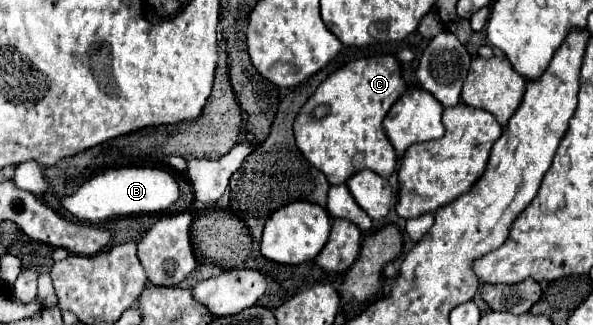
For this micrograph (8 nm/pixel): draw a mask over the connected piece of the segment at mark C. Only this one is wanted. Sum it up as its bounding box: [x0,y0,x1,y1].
[293,55,407,186]

